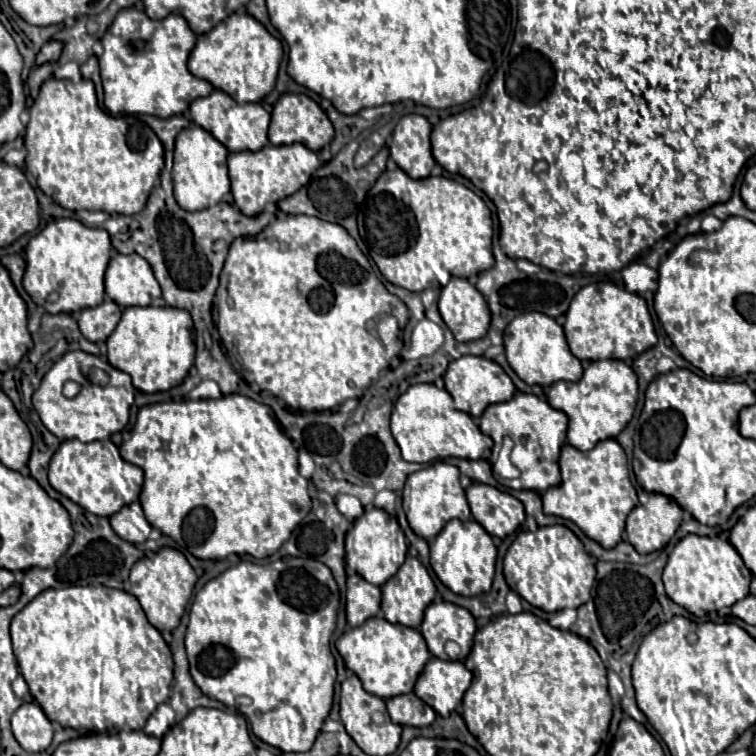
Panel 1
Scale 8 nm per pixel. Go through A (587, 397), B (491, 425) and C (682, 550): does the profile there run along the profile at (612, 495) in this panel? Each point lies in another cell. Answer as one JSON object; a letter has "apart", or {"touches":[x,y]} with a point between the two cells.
{"A":{"touches":[589,449]},"B":{"touches":[559,470]},"C":"apart"}

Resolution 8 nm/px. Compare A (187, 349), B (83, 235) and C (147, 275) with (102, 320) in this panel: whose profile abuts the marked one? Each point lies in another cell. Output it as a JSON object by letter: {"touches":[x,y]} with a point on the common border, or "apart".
{"A":{"touches":[116,325]},"B":{"touches":[89,306]},"C":{"touches":[114,301]}}

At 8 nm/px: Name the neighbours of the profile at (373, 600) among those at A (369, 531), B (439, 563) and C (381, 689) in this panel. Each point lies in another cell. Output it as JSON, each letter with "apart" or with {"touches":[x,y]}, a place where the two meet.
{"A":{"touches":[364,578]},"B":"apart","C":{"touches":[364,621]}}

